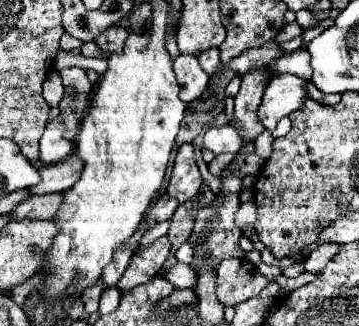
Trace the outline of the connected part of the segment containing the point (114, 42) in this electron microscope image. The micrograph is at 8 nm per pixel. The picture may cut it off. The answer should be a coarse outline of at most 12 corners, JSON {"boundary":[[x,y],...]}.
{"boundary":[[112,25],[96,39],[104,51],[120,53],[128,31]]}

